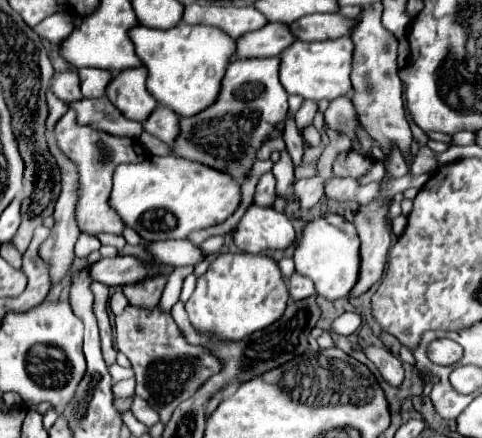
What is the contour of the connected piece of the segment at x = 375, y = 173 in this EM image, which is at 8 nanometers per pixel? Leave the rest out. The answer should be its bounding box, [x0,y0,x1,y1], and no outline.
[358,161,386,185]

